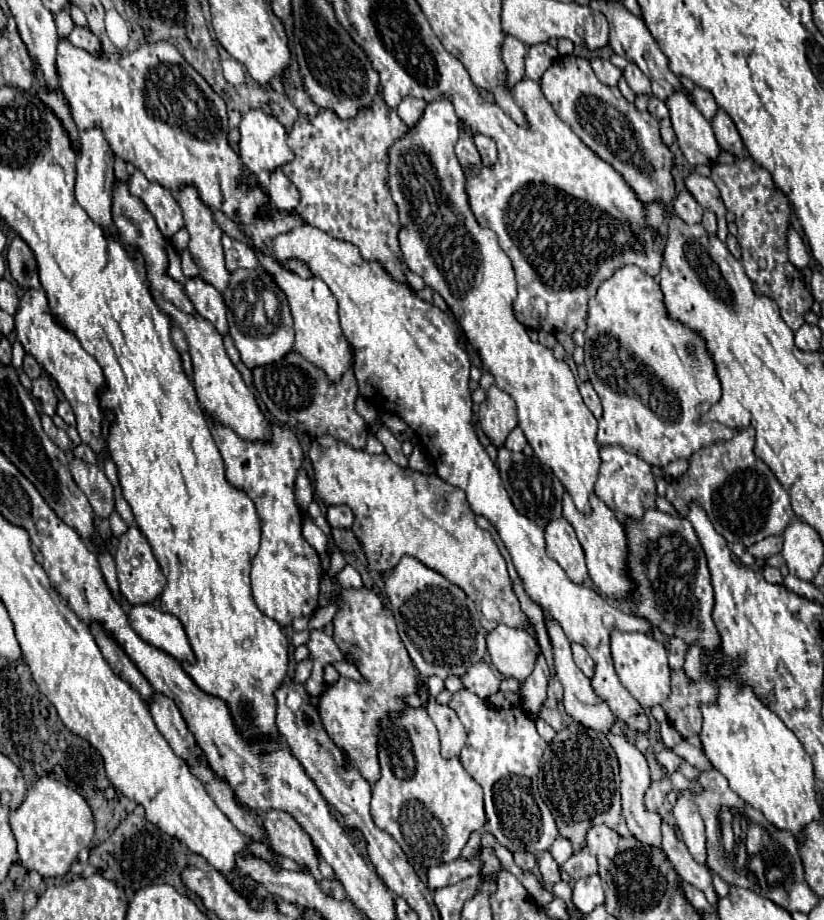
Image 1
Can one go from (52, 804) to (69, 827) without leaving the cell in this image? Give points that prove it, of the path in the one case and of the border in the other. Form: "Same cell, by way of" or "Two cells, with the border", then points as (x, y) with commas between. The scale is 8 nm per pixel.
Same cell, by way of (54, 819)

